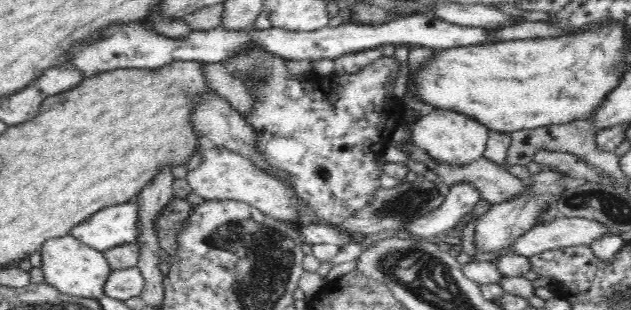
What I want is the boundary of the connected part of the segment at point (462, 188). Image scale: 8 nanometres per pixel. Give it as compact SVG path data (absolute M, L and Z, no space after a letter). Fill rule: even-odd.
M459 182L450 187L443 204L410 221L399 235L431 240L453 230L453 227L481 199L479 192L469 182Z

